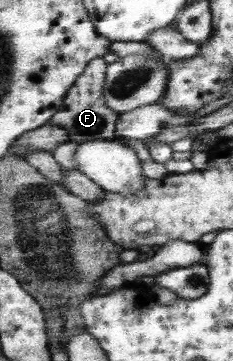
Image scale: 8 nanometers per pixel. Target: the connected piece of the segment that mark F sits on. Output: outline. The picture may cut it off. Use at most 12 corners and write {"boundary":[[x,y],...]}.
{"boundary":[[93,59],[49,123],[70,142],[118,139],[108,64]]}

